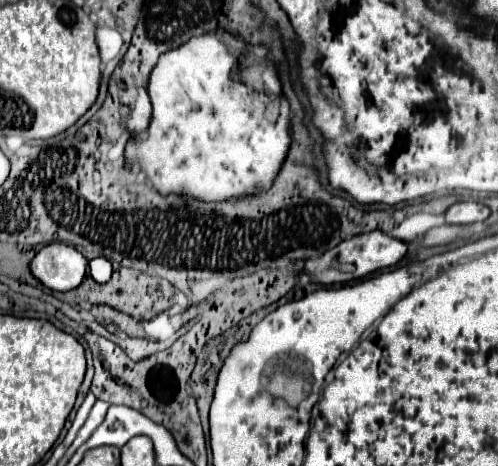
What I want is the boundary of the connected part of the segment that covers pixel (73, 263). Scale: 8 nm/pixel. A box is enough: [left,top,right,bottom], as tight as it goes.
[30,243,84,291]

